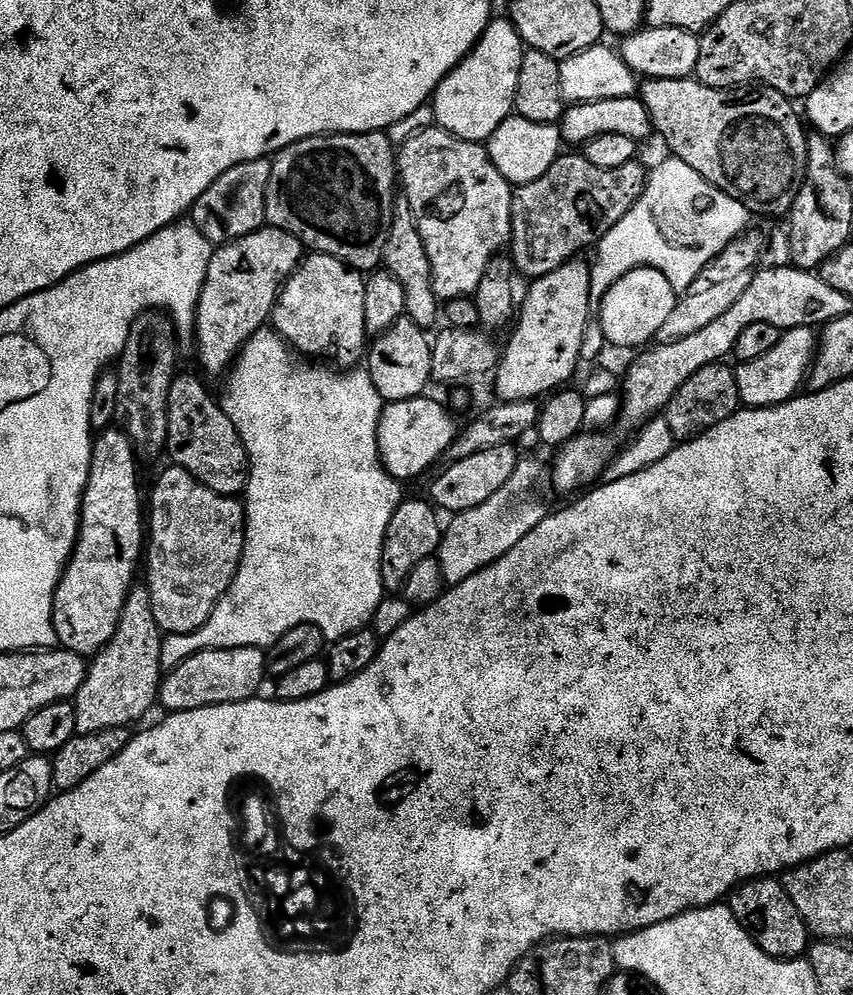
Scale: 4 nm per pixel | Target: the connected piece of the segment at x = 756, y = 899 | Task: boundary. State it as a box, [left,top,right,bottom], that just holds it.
[726,876,810,960]

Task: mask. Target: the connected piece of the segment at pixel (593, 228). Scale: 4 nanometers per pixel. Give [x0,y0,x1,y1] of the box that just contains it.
[510,154,649,278]

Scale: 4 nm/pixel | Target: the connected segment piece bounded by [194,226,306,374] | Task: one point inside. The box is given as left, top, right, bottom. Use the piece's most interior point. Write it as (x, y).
(245, 277)

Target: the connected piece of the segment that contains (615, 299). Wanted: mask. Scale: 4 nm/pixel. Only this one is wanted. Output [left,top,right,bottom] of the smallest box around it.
[598,268,678,349]

